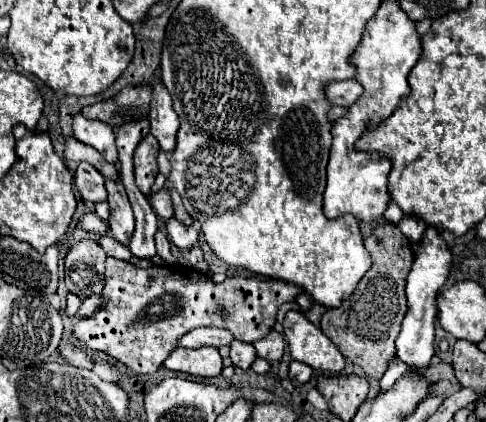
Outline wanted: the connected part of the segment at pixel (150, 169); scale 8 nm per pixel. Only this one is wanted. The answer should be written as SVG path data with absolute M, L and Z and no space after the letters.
M148 134L136 148L134 152L134 176L136 176L136 186L144 196L150 196L154 178L158 174L156 166L156 154L160 146L152 134Z

